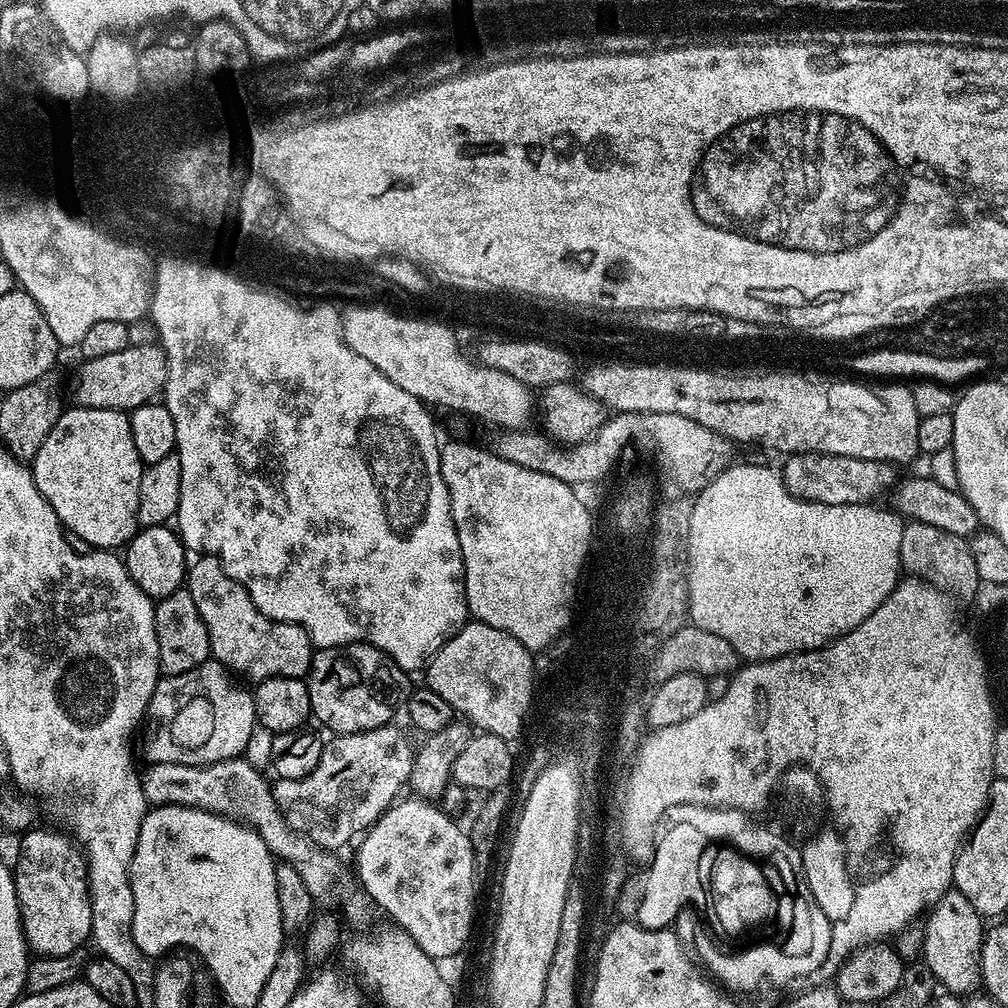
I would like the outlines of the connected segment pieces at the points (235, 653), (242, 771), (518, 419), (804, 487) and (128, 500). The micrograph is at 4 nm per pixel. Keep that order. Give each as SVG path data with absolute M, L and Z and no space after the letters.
M204 554L191 561L186 577L186 591L194 598L194 606L198 606L202 622L206 622L211 659L224 665L229 672L241 672L249 676L252 682L269 680L275 676L308 676L314 645L306 630L297 624L266 618L266 614L254 606L244 587L226 574L215 556Z
M248 758L223 760L213 764L179 764L178 762L158 762L148 764L140 772L142 794L146 794L149 805L186 806L203 812L213 812L216 816L225 816L245 828L252 828L266 842L277 861L294 866L302 878L306 890L310 890L313 901L328 900L336 883L340 880L340 860L335 851L320 848L310 838L295 832L278 810L278 804L272 794L272 784Z
M350 306L342 312L344 343L370 366L378 366L394 386L402 386L406 394L424 401L425 405L437 404L452 412L465 412L477 416L488 424L497 424L500 430L524 430L532 416L533 389L527 384L510 378L510 374L486 368L467 360L456 349L456 340L444 324L436 320L415 320L412 316L399 316L376 306Z
M797 452L785 460L788 461L785 462L784 468L782 467L782 475L788 493L799 500L830 506L871 505L884 491L887 493L898 480L897 469L891 464L883 464L880 460L863 460L821 452Z
M65 407L50 434L46 434L46 442L42 442L38 454L30 461L30 467L38 490L73 537L76 535L93 544L96 550L120 550L136 535L136 515L146 465L140 459L138 446L134 446L129 413L105 408Z

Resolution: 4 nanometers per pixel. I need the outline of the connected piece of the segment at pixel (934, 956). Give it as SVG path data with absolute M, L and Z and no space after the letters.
M955 890L944 893L936 904L933 904L927 913L928 924L923 925L924 930L924 955L922 962L933 974L936 975L939 987L948 994L972 994L981 987L980 979L980 948L984 945L984 934L986 931L985 921L966 902L966 894Z

